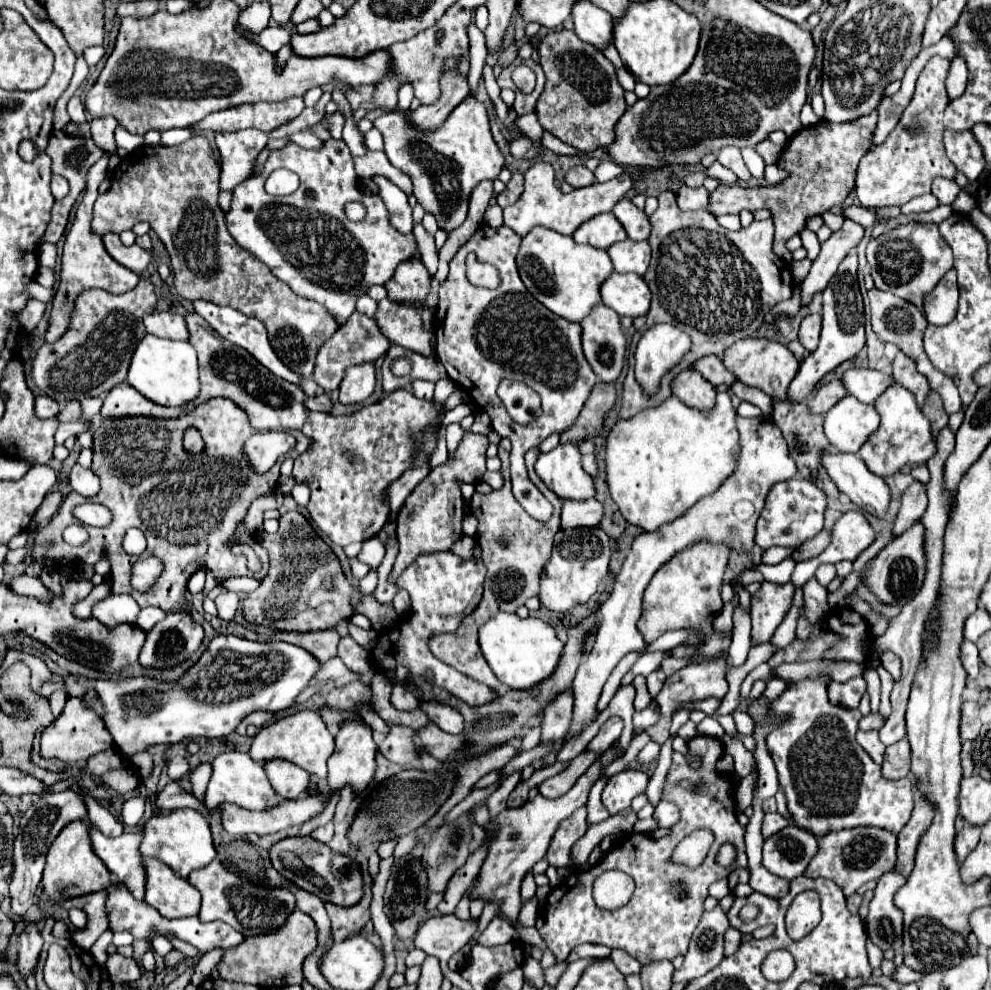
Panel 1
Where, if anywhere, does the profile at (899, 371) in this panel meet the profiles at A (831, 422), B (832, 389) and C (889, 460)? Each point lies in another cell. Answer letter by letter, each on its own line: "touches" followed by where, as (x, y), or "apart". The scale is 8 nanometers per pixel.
A: apart
B: apart
C: touches (909, 391)

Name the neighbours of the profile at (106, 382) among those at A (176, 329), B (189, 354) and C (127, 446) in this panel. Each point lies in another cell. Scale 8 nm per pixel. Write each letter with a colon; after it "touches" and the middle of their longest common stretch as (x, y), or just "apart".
A: touches (143, 320)
B: touches (132, 355)
C: apart

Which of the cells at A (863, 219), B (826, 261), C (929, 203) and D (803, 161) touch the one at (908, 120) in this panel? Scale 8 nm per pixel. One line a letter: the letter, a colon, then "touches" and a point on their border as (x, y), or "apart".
A: touches (865, 207)
B: apart
C: touches (915, 197)
D: touches (862, 157)

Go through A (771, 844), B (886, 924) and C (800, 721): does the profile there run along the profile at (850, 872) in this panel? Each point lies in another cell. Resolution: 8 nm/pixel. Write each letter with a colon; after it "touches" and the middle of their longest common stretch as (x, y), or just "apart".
A: touches (813, 856)
B: touches (885, 872)
C: touches (858, 826)

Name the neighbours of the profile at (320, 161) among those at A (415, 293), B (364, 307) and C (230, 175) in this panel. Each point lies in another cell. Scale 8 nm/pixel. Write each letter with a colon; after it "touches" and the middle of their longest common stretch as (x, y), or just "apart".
A: touches (394, 270)
B: touches (358, 299)
C: touches (240, 182)

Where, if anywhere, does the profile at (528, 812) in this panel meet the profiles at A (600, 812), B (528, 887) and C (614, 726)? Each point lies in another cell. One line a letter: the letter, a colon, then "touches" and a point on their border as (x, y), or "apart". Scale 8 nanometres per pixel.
A: touches (590, 789)
B: touches (520, 885)
C: touches (608, 747)

